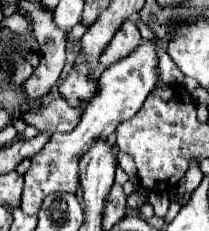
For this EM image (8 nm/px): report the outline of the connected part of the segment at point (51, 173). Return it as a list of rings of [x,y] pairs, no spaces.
[[[143,41],[141,47],[137,47],[137,53],[117,61],[109,69],[105,69],[99,77],[99,93],[95,99],[85,107],[77,127],[71,133],[57,133],[51,137],[51,141],[31,159],[31,167],[25,173],[25,187],[21,197],[21,209],[25,213],[37,215],[41,201],[49,193],[77,193],[79,189],[79,159],[81,155],[97,141],[107,139],[113,135],[119,123],[131,119],[139,109],[141,103],[147,99],[151,89],[157,83],[157,55],[155,45],[151,41]]]

